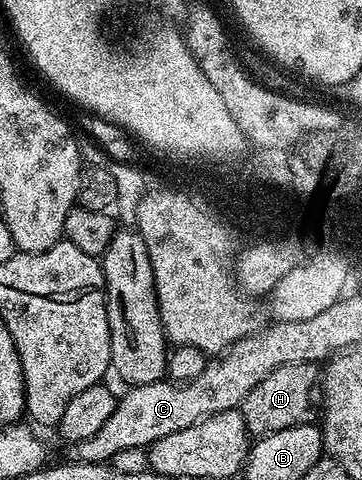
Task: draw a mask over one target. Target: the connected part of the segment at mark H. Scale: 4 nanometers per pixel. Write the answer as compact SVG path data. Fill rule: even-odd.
M288 363L279 369L272 371L251 393L247 393L244 403L239 410L245 417L245 424L250 436L260 437L279 433L283 429L291 429L295 425L306 422L307 417L313 411L313 386L319 379L319 367L317 363L298 364Z

